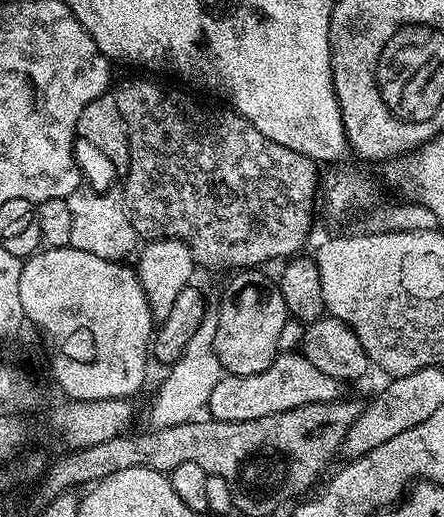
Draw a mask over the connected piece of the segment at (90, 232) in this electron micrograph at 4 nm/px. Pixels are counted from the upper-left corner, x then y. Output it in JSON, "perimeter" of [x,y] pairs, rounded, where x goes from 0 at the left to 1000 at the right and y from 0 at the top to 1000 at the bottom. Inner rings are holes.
{"perimeter":[[[185,358],[153,377],[151,389],[160,418],[155,478],[185,482],[185,489],[212,489],[212,497],[264,505],[286,503],[286,493],[297,484],[309,484],[311,456],[288,418],[288,406],[279,402],[277,368],[236,366],[230,371],[214,371],[196,358]]]}

